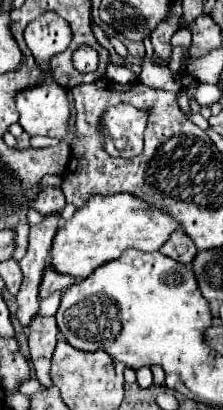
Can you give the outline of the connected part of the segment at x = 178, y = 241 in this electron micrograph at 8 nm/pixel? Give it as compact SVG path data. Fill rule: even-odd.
M173 231L171 237L167 239L165 247L159 249L163 255L179 261L179 263L191 263L193 255L197 253L197 249L193 247L193 241L183 233L183 231Z

